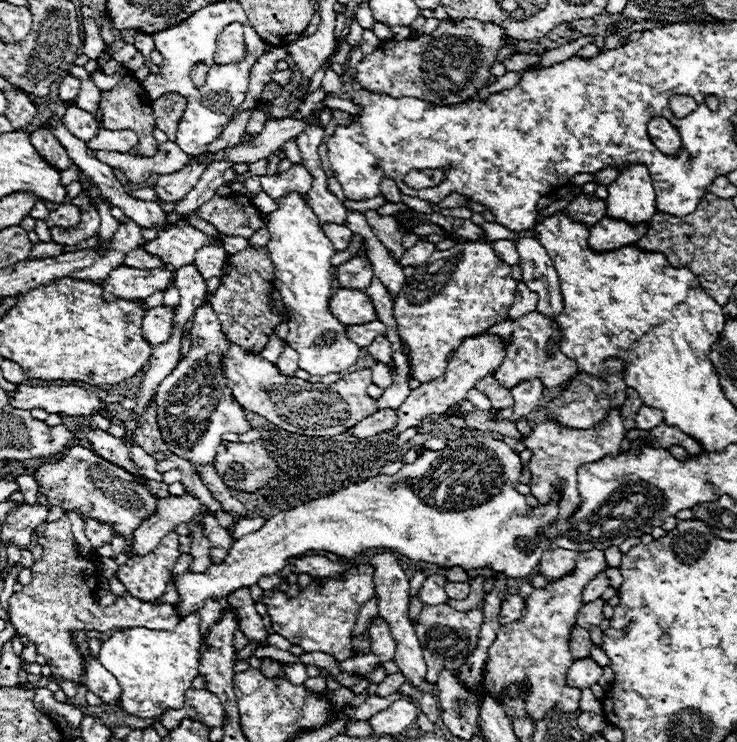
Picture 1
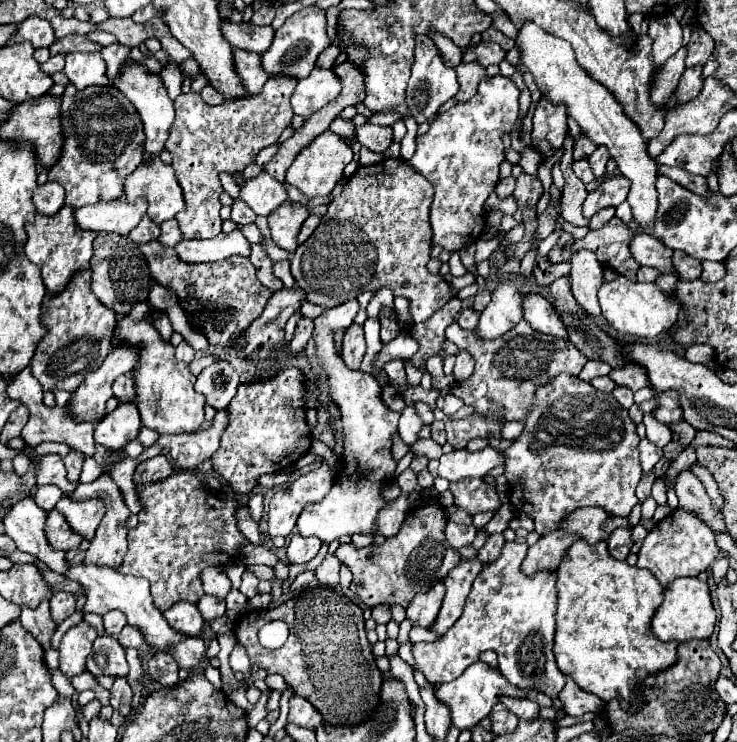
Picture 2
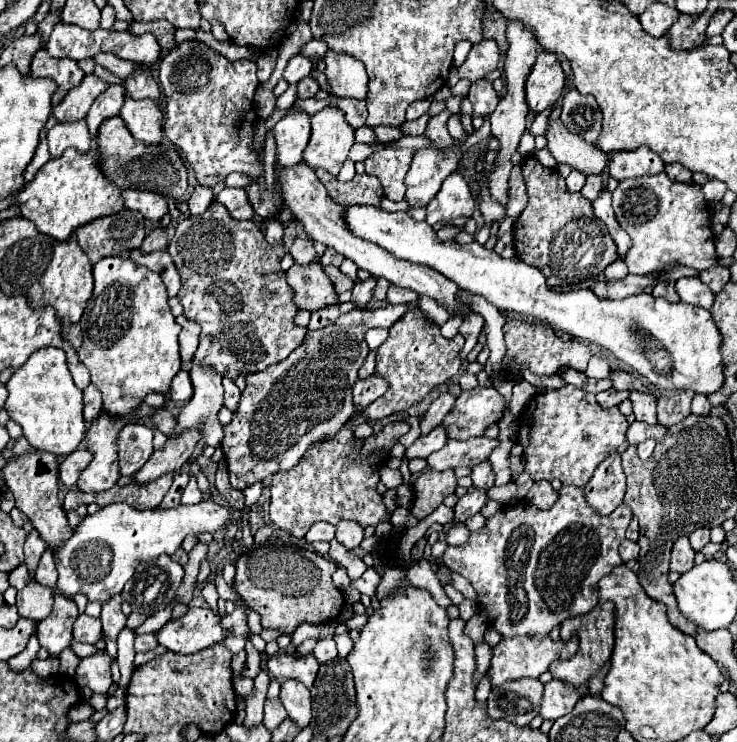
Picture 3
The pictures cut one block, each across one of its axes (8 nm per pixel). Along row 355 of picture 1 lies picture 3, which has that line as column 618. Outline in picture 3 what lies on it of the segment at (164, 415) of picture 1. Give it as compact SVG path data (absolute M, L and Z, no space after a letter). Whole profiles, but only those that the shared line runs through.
M662 172L638 180L622 180L612 196L616 220L632 238L632 246L624 258L632 274L650 274L672 262L696 270L718 264L710 214L698 184L674 182Z

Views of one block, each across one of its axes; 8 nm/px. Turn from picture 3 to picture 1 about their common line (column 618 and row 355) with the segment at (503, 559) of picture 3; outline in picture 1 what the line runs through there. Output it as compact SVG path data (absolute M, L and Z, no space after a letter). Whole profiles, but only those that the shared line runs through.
M530 312L528 316L522 316L520 320L512 322L512 340L514 344L510 346L510 350L506 352L504 362L498 366L496 370L496 380L500 380L500 384L504 384L504 388L512 388L516 384L520 384L522 380L528 378L540 378L544 388L558 388L562 386L570 376L574 376L578 372L576 364L572 360L568 360L562 352L558 352L552 360L546 358L546 342L550 336L558 336L560 338L560 330L558 326L550 326L550 320L540 316L538 312Z

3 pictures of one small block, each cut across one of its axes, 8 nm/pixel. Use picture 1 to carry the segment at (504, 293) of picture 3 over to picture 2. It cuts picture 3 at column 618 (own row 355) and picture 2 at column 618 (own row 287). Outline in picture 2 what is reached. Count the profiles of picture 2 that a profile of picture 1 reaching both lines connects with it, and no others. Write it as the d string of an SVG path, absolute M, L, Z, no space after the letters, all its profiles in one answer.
M616 276L606 282L598 290L598 300L602 308L602 316L622 334L630 334L634 338L656 338L664 330L668 330L678 318L678 304L670 300L664 292L660 292L654 284L630 282L626 276Z

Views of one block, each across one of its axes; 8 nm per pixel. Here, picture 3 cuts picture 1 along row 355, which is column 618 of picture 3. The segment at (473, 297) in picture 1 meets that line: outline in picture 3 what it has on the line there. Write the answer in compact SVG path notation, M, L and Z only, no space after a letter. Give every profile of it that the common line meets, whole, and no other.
M564 384L558 390L534 394L520 416L516 442L524 448L526 472L534 482L560 480L562 484L582 488L592 478L596 466L610 454L616 454L618 446L626 442L628 426L626 416L616 406L604 410L594 394Z

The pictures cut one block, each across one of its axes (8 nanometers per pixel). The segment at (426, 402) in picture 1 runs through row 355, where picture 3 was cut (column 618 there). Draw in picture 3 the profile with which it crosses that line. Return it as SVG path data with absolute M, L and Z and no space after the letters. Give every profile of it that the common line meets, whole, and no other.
M614 454L596 468L594 476L584 486L584 496L590 508L600 516L608 516L622 504L624 488L626 478L620 466L620 454Z

